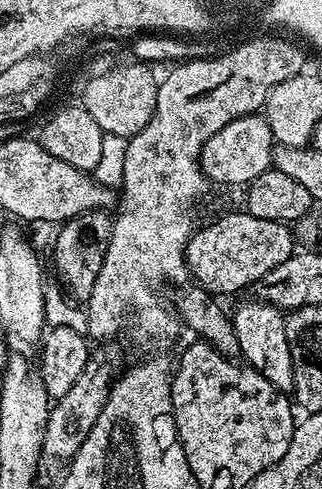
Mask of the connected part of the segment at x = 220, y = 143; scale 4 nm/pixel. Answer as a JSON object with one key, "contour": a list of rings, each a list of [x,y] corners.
{"contour":[[[250,113],[247,117],[233,119],[233,123],[221,127],[221,131],[217,131],[217,135],[213,135],[213,139],[205,143],[199,156],[199,168],[208,182],[215,184],[216,181],[219,185],[246,187],[253,179],[257,179],[257,175],[272,168],[271,156],[276,144],[266,116]]]}

